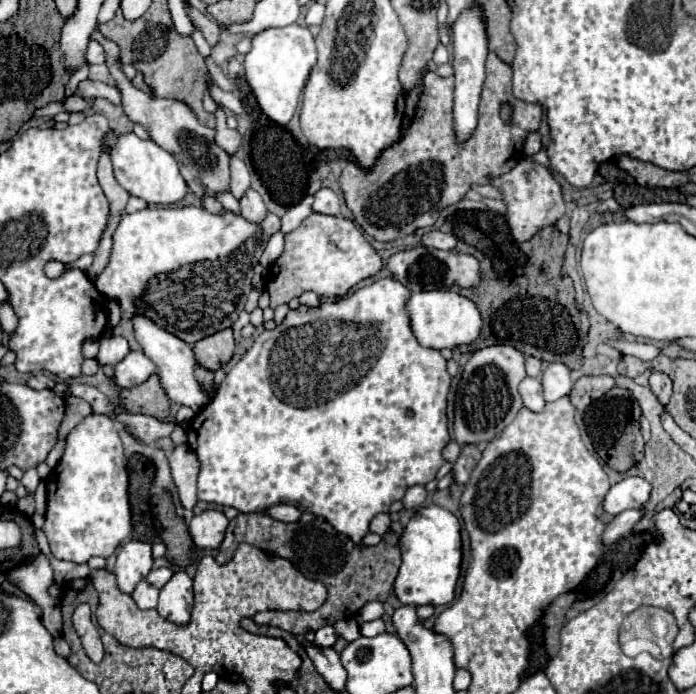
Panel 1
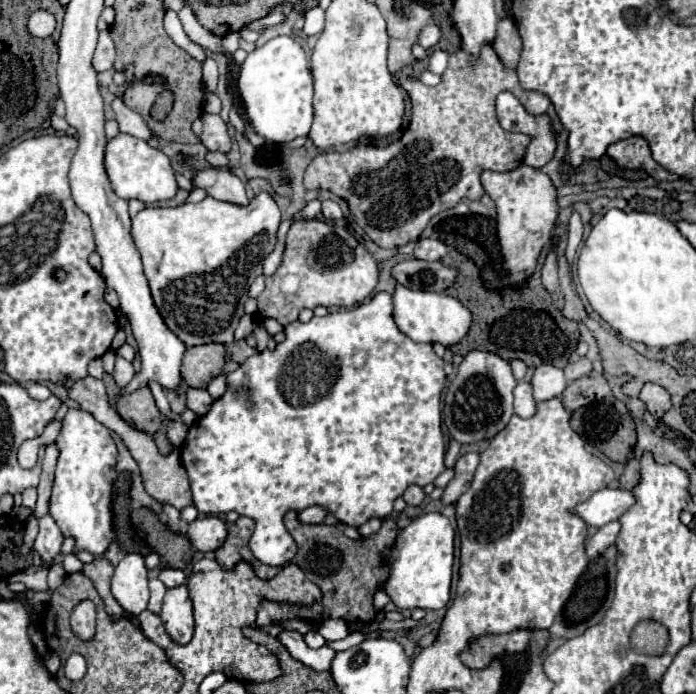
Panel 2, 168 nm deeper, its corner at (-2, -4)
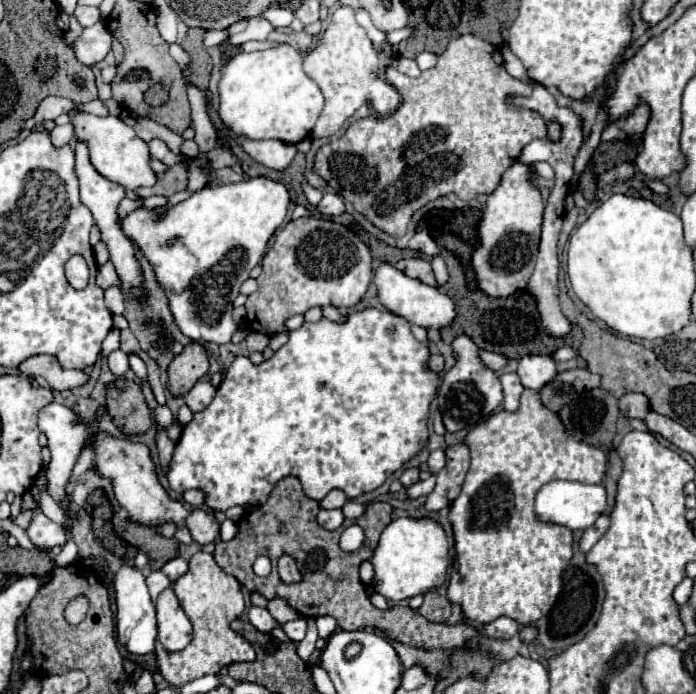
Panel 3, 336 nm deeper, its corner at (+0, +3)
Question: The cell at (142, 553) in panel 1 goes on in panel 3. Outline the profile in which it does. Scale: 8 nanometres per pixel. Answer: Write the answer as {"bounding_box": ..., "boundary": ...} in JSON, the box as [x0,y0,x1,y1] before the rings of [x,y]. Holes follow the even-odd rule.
{"bounding_box":[115,563,157,655],"boundary":[[[127,563],[123,565],[115,579],[115,605],[117,605],[117,639],[121,645],[125,645],[125,649],[131,655],[147,655],[155,651],[155,643],[157,643],[157,617],[155,617],[155,605],[149,597],[147,585],[145,585],[145,577],[143,573]]]}

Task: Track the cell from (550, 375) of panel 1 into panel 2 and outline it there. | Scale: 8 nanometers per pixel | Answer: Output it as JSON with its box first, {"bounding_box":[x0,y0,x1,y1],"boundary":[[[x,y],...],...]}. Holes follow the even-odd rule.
{"bounding_box":[531,364,567,402],"boundary":[[[541,364],[535,368],[531,386],[533,386],[533,396],[537,402],[543,400],[551,400],[563,394],[563,390],[567,388],[567,378],[563,374],[561,368],[549,366],[549,364]]]}

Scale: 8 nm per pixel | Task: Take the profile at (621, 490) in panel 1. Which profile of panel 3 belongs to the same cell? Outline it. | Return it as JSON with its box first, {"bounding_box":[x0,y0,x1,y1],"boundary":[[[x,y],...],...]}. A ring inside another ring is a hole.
{"bounding_box":[535,481,605,531],"boundary":[[[549,481],[535,495],[535,515],[543,523],[565,525],[571,531],[591,527],[605,509],[605,487],[575,481]]]}

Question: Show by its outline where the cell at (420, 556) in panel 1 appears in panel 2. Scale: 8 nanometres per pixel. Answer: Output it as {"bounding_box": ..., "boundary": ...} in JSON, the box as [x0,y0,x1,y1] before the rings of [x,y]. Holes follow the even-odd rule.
{"bounding_box":[385,512,455,610],"boundary":[[[431,512],[411,520],[411,524],[399,532],[391,558],[391,576],[385,584],[385,592],[399,610],[439,610],[447,606],[455,560],[455,530],[447,516]]]}

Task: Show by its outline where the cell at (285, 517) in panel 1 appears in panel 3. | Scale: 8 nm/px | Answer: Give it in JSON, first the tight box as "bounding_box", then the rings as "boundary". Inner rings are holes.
{"bounding_box":[319,489,347,509],"boundary":[[[333,489],[319,505],[321,505],[323,509],[339,509],[339,507],[345,505],[345,501],[347,501],[347,495],[345,495],[341,489]]]}

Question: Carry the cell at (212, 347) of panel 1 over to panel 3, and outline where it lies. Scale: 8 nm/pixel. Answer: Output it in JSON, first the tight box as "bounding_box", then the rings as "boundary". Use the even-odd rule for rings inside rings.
{"bounding_box":[167,343,209,397],"boundary":[[[189,343],[183,353],[179,353],[167,369],[167,377],[169,377],[169,393],[173,397],[181,397],[187,395],[193,385],[203,379],[209,371],[209,361],[207,361],[207,353],[201,345],[197,343]]]}

